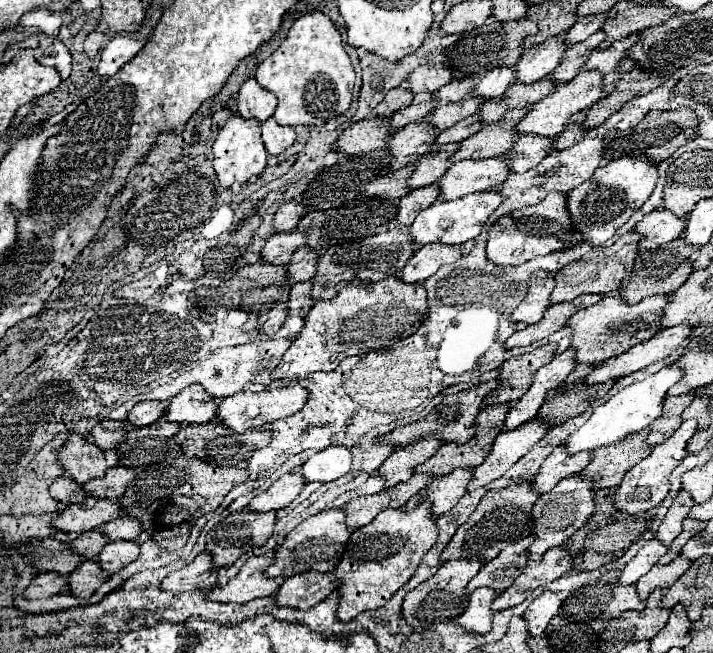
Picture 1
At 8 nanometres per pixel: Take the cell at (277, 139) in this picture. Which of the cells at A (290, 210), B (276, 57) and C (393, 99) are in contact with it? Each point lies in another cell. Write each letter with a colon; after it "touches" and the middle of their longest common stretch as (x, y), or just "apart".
A: apart
B: touches (281, 124)
C: apart

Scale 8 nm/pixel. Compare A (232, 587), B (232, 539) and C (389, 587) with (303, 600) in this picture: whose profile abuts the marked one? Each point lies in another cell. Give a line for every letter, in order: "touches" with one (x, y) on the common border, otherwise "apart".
A: touches (278, 586)
B: apart
C: touches (336, 580)

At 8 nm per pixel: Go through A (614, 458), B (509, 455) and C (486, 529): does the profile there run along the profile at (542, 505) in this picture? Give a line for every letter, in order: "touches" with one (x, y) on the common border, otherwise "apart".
A: touches (586, 479)
B: apart
C: touches (532, 515)

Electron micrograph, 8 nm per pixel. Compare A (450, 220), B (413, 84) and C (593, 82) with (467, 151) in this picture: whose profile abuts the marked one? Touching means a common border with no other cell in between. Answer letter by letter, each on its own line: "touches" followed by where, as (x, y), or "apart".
A: apart
B: apart
C: touches (519, 121)

